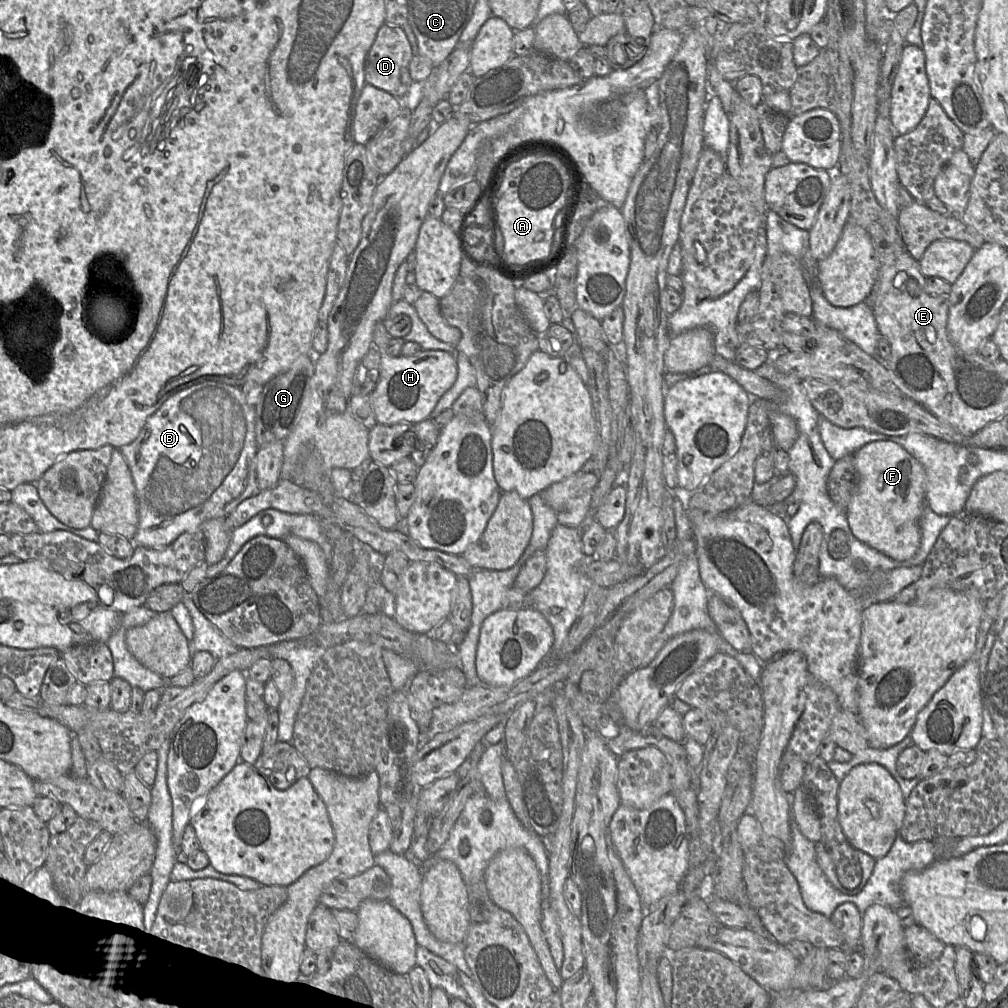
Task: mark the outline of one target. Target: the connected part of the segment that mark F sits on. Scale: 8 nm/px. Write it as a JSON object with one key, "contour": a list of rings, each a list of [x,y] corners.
{"contour":[[[872,441],[854,453],[856,483],[847,518],[852,534],[864,544],[897,561],[911,559],[920,547],[920,518],[926,504],[922,465],[891,441]]]}

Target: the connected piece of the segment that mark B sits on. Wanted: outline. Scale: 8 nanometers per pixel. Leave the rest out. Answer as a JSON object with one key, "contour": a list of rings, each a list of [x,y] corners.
{"contour":[[[206,379],[174,393],[147,419],[137,438],[132,443],[120,448],[120,451],[131,472],[138,504],[138,528],[135,536],[131,539],[134,546],[162,549],[185,532],[199,531],[202,524],[210,519],[225,518],[242,501],[260,491],[256,479],[258,444],[255,433],[255,408],[246,402],[241,388],[233,384]]]}

